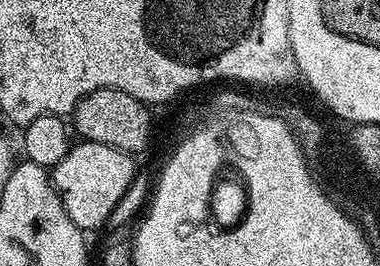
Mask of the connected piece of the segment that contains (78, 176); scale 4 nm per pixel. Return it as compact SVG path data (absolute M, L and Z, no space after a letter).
M78 141L53 167L54 187L58 190L64 209L83 233L90 233L93 227L105 224L112 209L116 209L116 201L120 201L120 197L128 193L128 185L132 185L136 174L134 159L131 152L121 151L112 145Z

